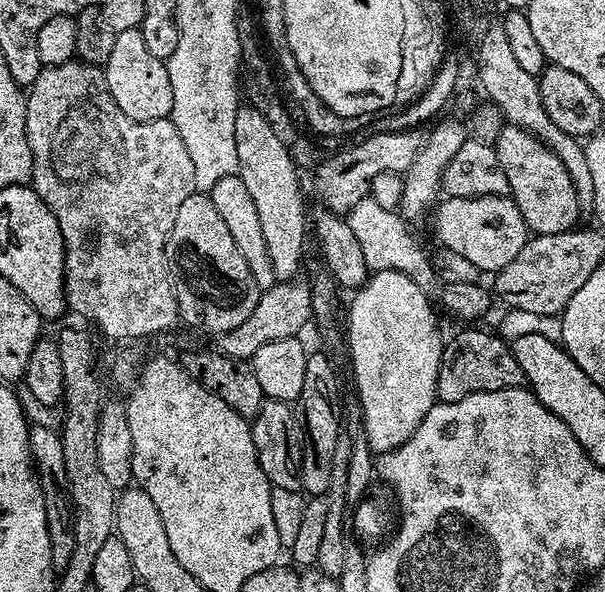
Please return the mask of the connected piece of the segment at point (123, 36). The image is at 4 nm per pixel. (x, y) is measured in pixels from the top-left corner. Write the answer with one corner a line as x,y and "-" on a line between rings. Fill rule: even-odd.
139,28
125,29
116,34
116,41
105,66
109,93
113,101
117,101
117,109
138,123
153,123
166,119
173,109
173,85
169,85
169,73
166,62
153,53
149,53
145,45
145,37
141,37

